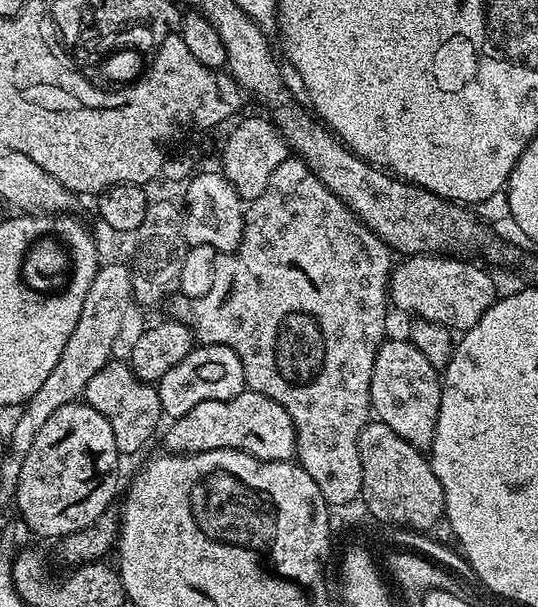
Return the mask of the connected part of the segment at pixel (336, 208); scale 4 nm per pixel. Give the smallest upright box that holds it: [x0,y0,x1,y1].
[175,157,394,509]

